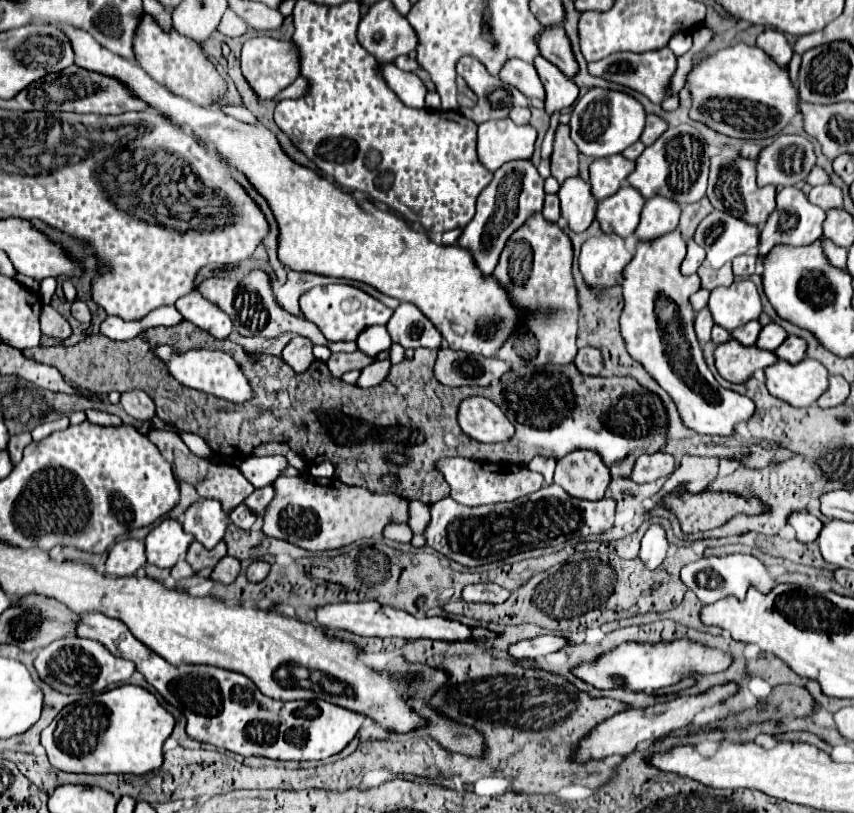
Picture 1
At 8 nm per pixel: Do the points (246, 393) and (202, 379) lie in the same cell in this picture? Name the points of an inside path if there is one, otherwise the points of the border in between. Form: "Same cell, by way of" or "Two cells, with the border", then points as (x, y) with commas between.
Same cell, by way of (208, 374)

